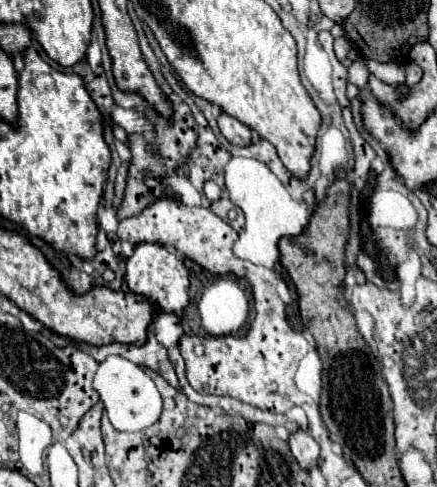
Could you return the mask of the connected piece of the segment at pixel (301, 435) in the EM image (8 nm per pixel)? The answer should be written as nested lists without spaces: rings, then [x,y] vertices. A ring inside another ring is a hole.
[[[307,430],[293,432],[289,436],[289,446],[291,446],[291,452],[293,452],[295,460],[305,470],[317,464],[317,460],[319,460],[319,444],[313,440],[313,436]]]

